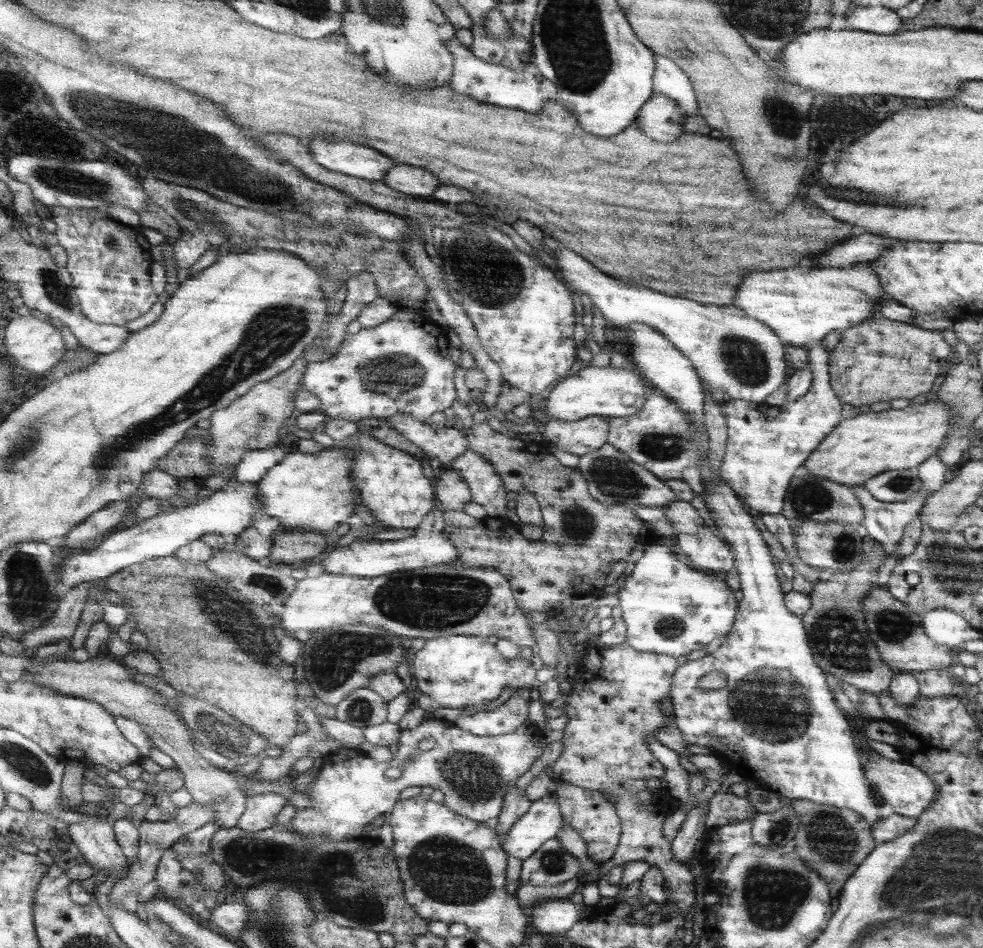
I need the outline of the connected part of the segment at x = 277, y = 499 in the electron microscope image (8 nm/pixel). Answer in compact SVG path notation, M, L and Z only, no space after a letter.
M334 445L312 454L299 451L288 453L259 482L261 510L287 528L317 532L335 530L355 512L355 502L360 498L352 473L355 458L356 454L343 445Z

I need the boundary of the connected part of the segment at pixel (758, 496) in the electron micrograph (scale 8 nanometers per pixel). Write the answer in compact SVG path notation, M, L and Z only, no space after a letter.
M820 341L806 349L808 370L811 372L811 386L808 392L797 398L793 403L782 406L767 406L765 403L749 403L743 400L733 400L722 403L726 424L726 446L722 457L718 478L723 480L737 497L747 504L747 508L763 514L777 514L781 512L783 497L791 476L800 468L811 454L811 451L833 430L833 427L844 417L842 402L831 389L828 376L829 349Z

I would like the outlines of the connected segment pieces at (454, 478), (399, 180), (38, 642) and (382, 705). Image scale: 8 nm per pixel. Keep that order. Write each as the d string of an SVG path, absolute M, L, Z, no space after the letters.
M452 470L441 472L436 482L437 503L445 510L463 511L470 503L469 484L465 482L462 475Z
M406 164L393 165L393 170L385 175L383 183L405 194L416 197L428 197L435 193L441 182L427 170L413 168Z
M85 582L70 587L65 596L61 598L59 609L51 619L39 628L23 632L25 636L21 638L21 643L25 645L25 652L31 654L39 646L55 644L64 638L73 638L81 618L81 612L85 610L87 596L91 594L91 585L92 583Z
M369 687L357 688L337 704L332 715L364 729L388 721L388 702Z

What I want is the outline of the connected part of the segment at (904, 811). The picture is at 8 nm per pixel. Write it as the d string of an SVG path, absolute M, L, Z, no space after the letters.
M875 752L870 755L859 756L859 760L861 761L861 767L863 767L863 775L869 781L869 785L879 799L879 803L889 806L893 814L915 819L934 802L937 787L935 787L933 780L929 779L927 773L919 767L901 760L889 760Z

